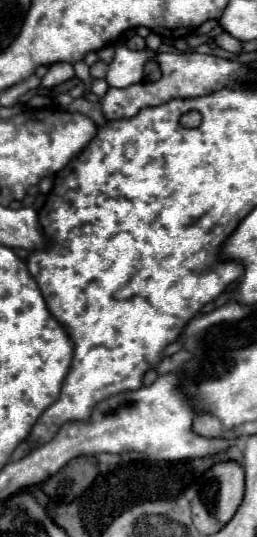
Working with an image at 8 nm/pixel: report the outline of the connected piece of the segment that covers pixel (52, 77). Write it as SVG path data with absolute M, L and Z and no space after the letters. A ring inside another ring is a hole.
M52 64L46 72L46 76L42 78L42 86L52 88L52 86L58 86L72 78L74 78L74 68L70 64Z

